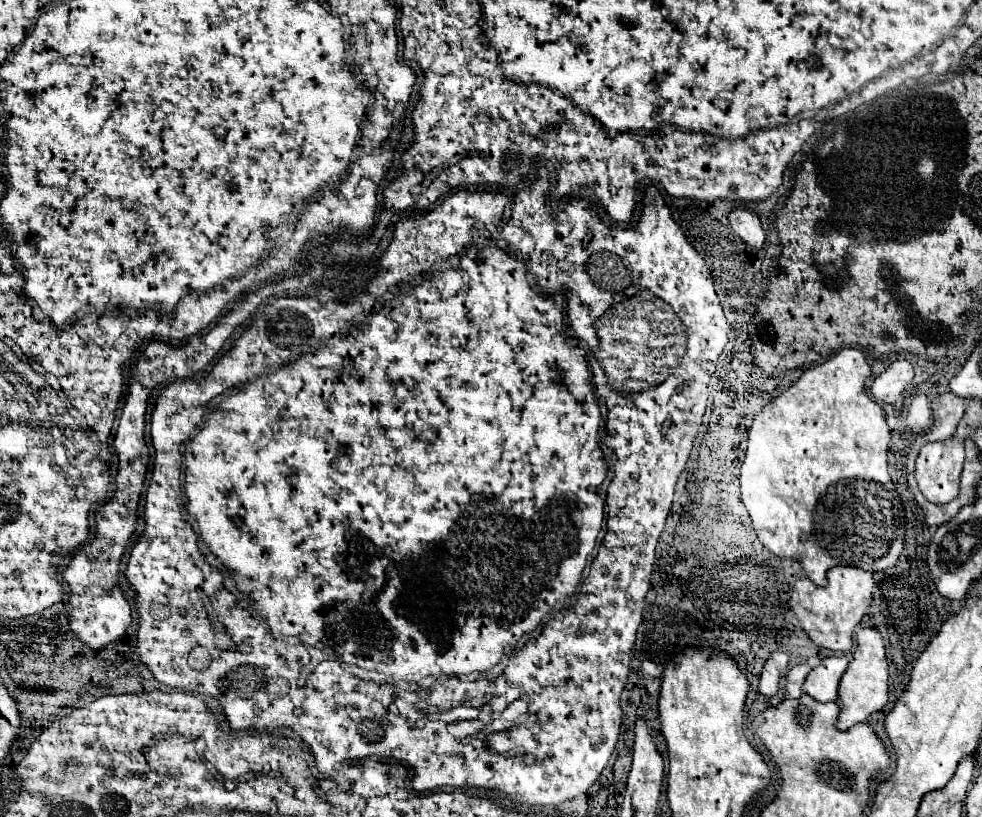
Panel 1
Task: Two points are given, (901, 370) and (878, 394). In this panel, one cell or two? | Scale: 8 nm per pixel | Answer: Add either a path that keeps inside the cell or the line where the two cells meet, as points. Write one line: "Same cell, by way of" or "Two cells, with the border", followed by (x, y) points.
Same cell, by way of (887, 381)

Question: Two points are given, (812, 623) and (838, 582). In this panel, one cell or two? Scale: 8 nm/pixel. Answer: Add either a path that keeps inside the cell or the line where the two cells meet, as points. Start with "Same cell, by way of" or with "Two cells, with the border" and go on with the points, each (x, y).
Same cell, by way of (829, 604)

